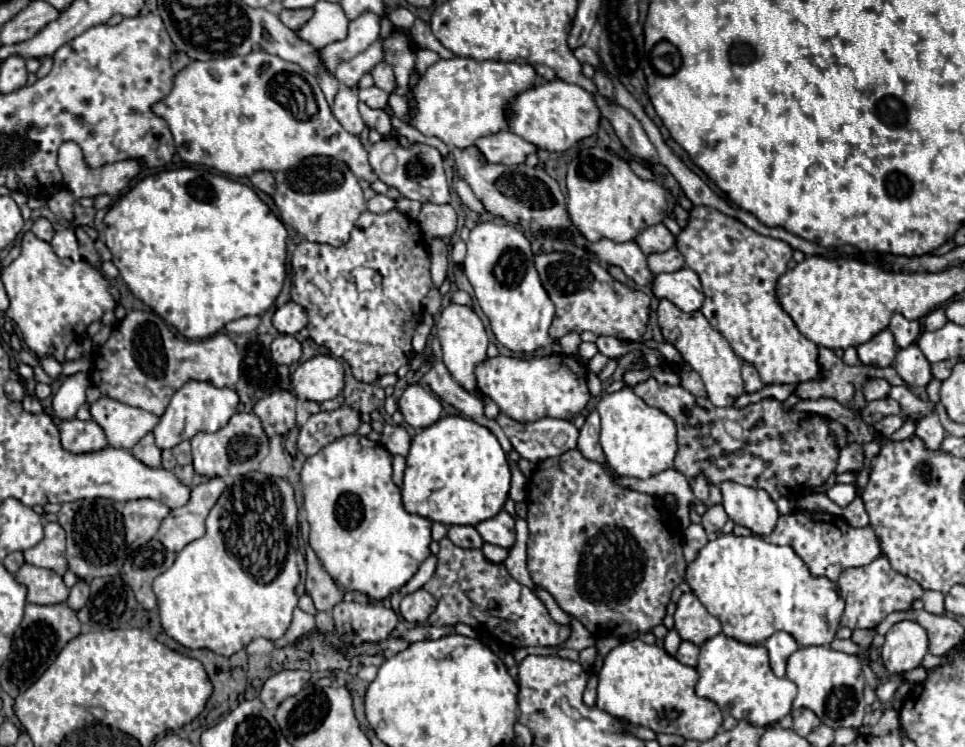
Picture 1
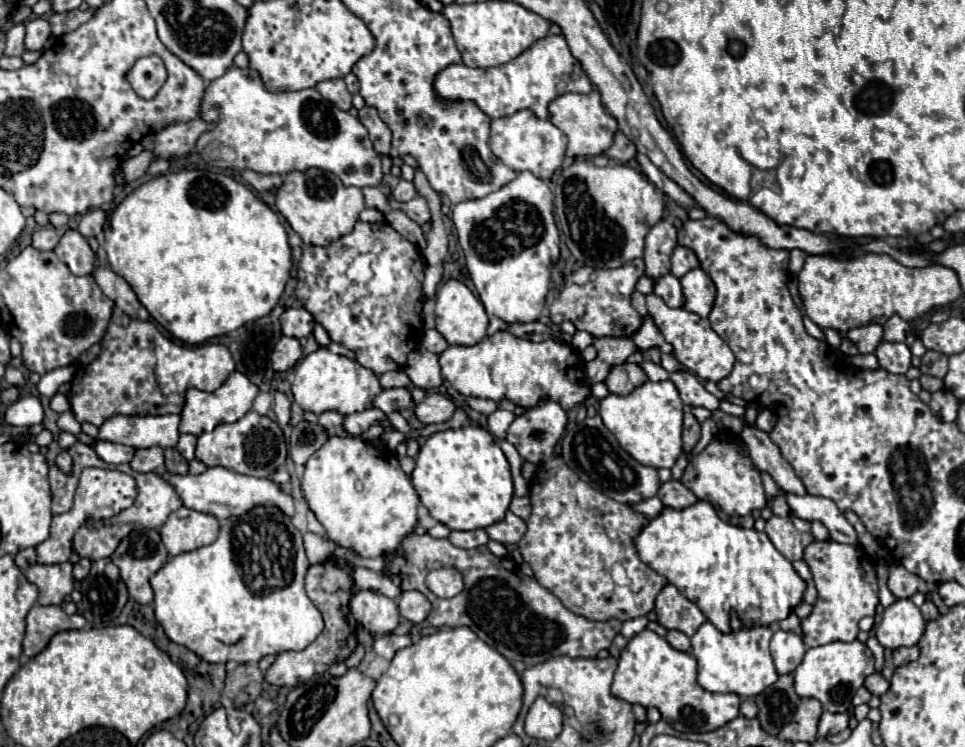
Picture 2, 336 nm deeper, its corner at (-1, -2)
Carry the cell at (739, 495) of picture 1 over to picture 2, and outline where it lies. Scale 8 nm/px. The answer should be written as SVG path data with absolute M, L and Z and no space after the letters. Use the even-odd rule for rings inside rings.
M716 434L712 442L688 462L680 482L688 490L692 490L698 500L708 500L714 506L720 506L728 516L734 514L746 516L754 508L766 506L766 494L760 480L760 470L752 464L746 444L728 434Z

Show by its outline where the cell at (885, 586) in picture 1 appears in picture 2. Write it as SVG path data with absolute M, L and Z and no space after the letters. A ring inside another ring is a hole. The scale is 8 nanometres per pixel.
M812 542L804 550L804 562L810 566L818 590L818 600L814 602L812 612L800 620L804 644L812 648L828 644L832 640L856 640L860 618L874 616L878 604L876 570L868 562L866 554L858 546L838 542Z

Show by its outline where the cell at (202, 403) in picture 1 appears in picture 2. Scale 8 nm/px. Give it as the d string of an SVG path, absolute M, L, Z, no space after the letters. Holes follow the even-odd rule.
M234 372L218 390L214 392L202 392L202 390L194 390L190 388L186 392L186 404L182 408L182 422L180 422L180 432L182 434L194 434L200 436L202 432L210 432L214 430L220 422L236 422L240 420L250 408L252 402L258 394L258 386L252 384L242 372Z

